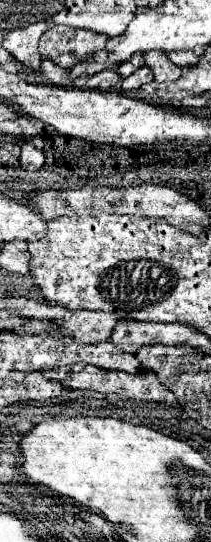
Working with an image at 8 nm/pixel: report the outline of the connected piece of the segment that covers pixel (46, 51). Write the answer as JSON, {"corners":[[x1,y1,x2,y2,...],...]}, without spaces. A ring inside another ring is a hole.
{"corners":[[65,25,51,27,39,39,39,55,51,59,55,65,69,69,71,65,83,61,93,51,103,49,107,39,89,29,71,29]]}

